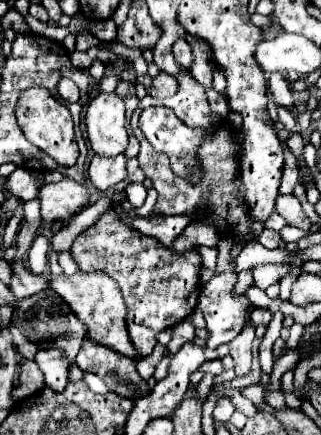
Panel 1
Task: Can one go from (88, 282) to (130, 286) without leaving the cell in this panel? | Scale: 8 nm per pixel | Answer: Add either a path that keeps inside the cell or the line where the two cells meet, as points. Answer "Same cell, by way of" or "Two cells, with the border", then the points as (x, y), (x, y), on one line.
Two cells, with the border (115, 280), (123, 295), (125, 306), (127, 306), (127, 316), (125, 318), (129, 338), (137, 349), (138, 357)

